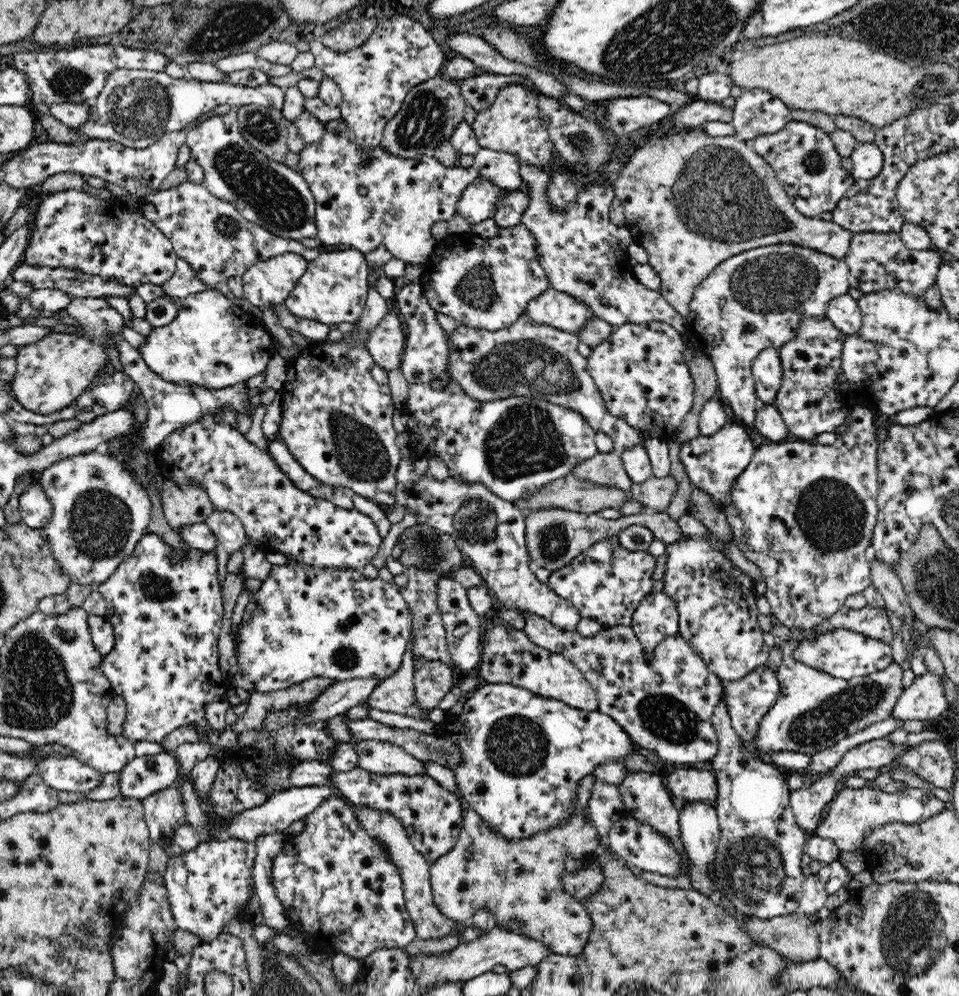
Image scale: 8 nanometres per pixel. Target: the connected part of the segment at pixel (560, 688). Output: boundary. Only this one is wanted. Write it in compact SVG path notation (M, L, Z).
M483 624L483 640L481 665L477 673L484 683L510 684L543 698L550 698L588 712L598 711L598 696L596 690L586 680L579 668L562 653L552 652L530 642L523 630L512 627Z

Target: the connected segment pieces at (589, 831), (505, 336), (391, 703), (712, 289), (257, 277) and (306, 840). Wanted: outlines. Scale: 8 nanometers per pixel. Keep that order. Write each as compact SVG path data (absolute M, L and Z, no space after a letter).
M574 800L572 812L558 826L548 830L540 830L528 837L508 839L498 830L492 830L490 823L482 819L482 815L468 802L462 801L462 818L460 834L453 842L452 848L431 862L432 894L438 909L455 921L469 923L478 912L488 912L495 920L495 926L511 931L512 924L517 924L516 933L537 940L550 952L576 956L585 945L591 922L581 901L576 899L564 887L566 872L566 856L574 860L584 861L596 855L604 840L600 839L591 817L584 813L584 808Z
M524 312L508 328L494 332L459 323L453 331L447 332L447 339L450 354L445 367L447 375L445 379L433 380L435 388L455 384L466 396L480 402L516 396L546 400L576 410L595 431L608 434L616 453L644 445L645 437L637 428L606 410L588 372L587 358L576 351L579 340L574 332L536 322Z
M411 638L408 648L406 648L406 654L402 660L402 666L398 668L396 674L392 674L390 678L385 678L380 681L380 684L370 692L368 696L367 704L371 707L378 708L378 710L384 710L384 712L397 712L398 714L407 714L408 716L415 716L425 719L426 712L421 712L417 707L416 696L414 691L413 676L416 669L416 660L413 658L411 652Z
M792 244L762 246L736 254L721 262L696 286L690 302L690 312L684 317L684 335L696 350L708 353L717 374L718 394L748 431L755 428L756 412L765 404L755 395L752 362L762 350L779 350L800 332L800 324L808 318L827 316L828 304L846 294L851 287L843 259L826 256L816 250Z
M294 253L256 262L242 275L243 297L261 308L270 303L284 303L308 263Z
M330 796L326 802L322 802L322 806L318 806L315 812L304 818L305 830L292 838L290 845L285 845L282 852L276 854L276 858L272 865L272 884L276 889L276 896L283 904L286 916L290 920L292 928L298 930L301 934L305 934L307 944L310 951L331 954L340 951L354 958L366 958L374 950L382 948L398 948L401 949L404 945L410 944L415 939L415 928L413 927L412 919L409 912L405 908L403 897L403 888L400 875L395 870L395 866L387 861L387 856L383 851L383 846L378 840L368 837L362 827L357 823L353 813L352 804L346 801L341 796Z

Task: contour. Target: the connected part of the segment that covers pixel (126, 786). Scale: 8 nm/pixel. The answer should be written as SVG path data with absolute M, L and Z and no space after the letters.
M168 753L133 758L118 772L118 790L126 798L142 800L169 787L177 777L177 762Z

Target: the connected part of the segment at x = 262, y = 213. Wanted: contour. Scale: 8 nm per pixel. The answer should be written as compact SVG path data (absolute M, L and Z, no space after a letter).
M236 108L187 130L185 144L194 163L204 171L203 185L218 198L230 201L249 222L295 241L317 237L315 198L310 185L285 163L272 161L248 145L237 124Z

